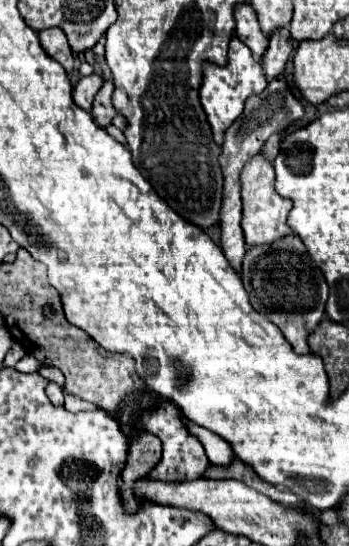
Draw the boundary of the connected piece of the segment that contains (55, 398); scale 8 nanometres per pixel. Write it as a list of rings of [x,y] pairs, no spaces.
[[[49,382],[49,386],[47,386],[45,392],[47,392],[51,404],[55,404],[55,406],[63,404],[63,390],[61,390],[61,386],[57,386],[55,382]]]

